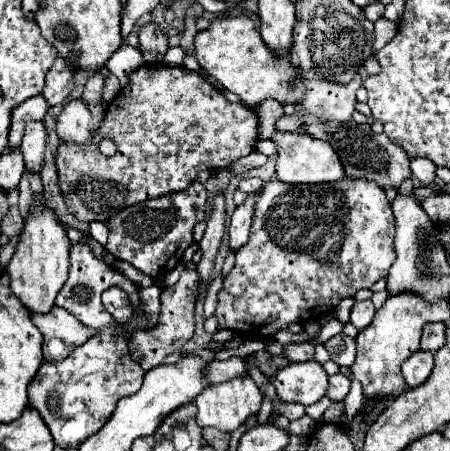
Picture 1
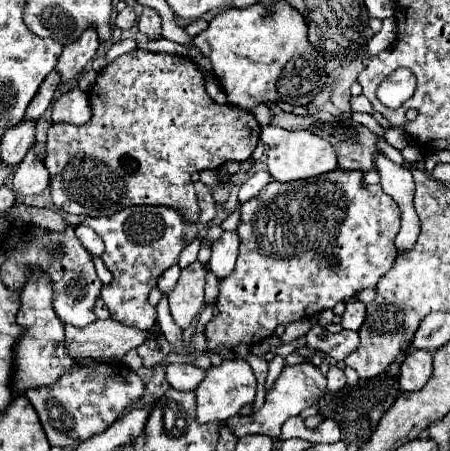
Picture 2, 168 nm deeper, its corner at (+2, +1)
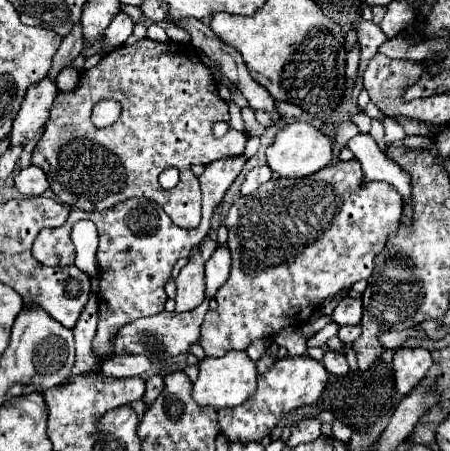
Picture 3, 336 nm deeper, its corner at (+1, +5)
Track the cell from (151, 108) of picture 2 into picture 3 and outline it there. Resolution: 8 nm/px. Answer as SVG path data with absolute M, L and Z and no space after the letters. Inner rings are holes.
M141 39L141 41L137 41L135 45L121 45L121 47L113 49L113 51L109 51L93 69L89 69L89 71L85 71L85 73L81 75L79 87L77 87L75 91L71 91L71 93L59 93L59 95L57 95L57 99L55 99L55 103L53 103L53 109L51 109L51 117L49 117L49 121L45 123L45 133L43 133L41 141L37 143L37 147L35 147L31 161L33 161L33 165L37 165L37 167L41 167L41 169L45 171L45 175L47 175L47 179L49 179L49 185L51 185L51 189L53 189L57 201L61 201L63 205L69 205L71 209L107 211L107 209L115 207L115 205L121 203L121 201L127 201L127 199L133 199L133 197L145 197L145 199L151 199L151 201L155 201L155 203L159 203L159 205L165 209L165 213L171 217L171 221L173 221L175 225L179 225L179 227L183 227L183 229L195 229L195 227L199 225L199 221L201 221L201 189L199 189L197 177L191 173L191 165L207 165L209 161L217 161L217 159L223 159L223 157L239 157L239 155L243 155L245 145L247 145L247 139L249 139L247 133L241 133L241 131L237 131L237 129L233 129L233 127L229 127L229 131L227 131L223 137L215 137L215 135L213 135L213 125L219 123L219 121L229 123L229 109L227 109L227 103L225 103L225 101L219 97L219 93L217 93L217 83L215 83L213 73L209 71L209 67L205 67L205 65L201 63L201 59L199 59L195 47L193 47L191 43L175 43L175 41L169 41L169 43L155 43L155 41L151 41L151 39ZM103 99L113 99L113 101L121 103L123 111L121 111L119 119L117 119L111 127L95 129L95 125L91 123L91 109L93 109L95 103L99 103L99 101L103 101ZM167 167L177 167L177 169L181 171L181 181L179 181L179 185L173 187L173 189L163 189L163 187L159 185L159 181L157 181L159 173L165 171Z

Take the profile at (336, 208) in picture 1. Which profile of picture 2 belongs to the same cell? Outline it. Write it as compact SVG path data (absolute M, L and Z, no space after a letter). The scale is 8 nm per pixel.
M334 169L330 173L324 173L322 177L310 177L310 179L302 179L302 181L294 181L294 183L280 183L280 181L272 181L268 183L254 199L242 203L240 207L240 225L238 225L238 237L240 237L240 253L238 253L238 261L236 261L236 269L232 271L232 275L228 275L226 279L220 281L220 295L218 295L218 315L216 319L210 319L208 327L206 327L206 341L208 341L208 351L216 353L216 347L226 347L226 349L234 349L240 343L246 345L254 345L264 341L266 337L272 335L272 331L278 325L288 325L292 321L300 321L304 317L312 317L324 309L332 309L336 303L352 297L356 291L366 289L366 287L376 287L378 279L388 271L388 267L392 267L392 261L396 259L398 251L394 245L394 237L400 229L400 209L396 207L396 201L386 195L382 191L380 185L364 185L362 183L364 173L362 171L344 171L344 169Z

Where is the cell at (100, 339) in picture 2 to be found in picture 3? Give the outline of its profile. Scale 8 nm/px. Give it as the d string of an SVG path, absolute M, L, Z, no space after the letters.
M205 303L195 307L187 313L157 313L153 317L143 317L133 323L123 325L115 339L113 339L113 355L111 357L123 357L123 355L145 355L155 363L161 363L163 359L171 359L183 351L189 351L189 345L199 341L199 327L205 317Z

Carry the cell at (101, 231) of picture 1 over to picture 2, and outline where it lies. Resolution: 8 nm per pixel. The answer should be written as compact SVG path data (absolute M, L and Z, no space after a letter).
M78 225L76 227L76 237L82 243L82 247L92 255L92 257L100 257L104 253L104 241L86 225Z

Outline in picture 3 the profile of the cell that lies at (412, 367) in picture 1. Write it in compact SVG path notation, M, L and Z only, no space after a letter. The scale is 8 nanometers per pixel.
M397 349L393 355L393 371L397 391L407 395L417 383L427 377L433 357L427 349Z

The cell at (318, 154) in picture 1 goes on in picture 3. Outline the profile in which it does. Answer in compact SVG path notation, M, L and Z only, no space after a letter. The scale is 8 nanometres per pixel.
M299 121L279 129L273 145L267 147L267 165L277 177L287 177L287 179L307 177L311 173L317 173L323 167L331 165L331 159L333 159L333 145L329 137L323 135L317 127Z

